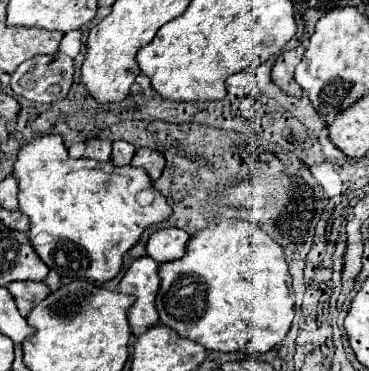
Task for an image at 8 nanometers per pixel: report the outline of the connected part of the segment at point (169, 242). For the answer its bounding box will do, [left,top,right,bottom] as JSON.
[146,218,294,354]

